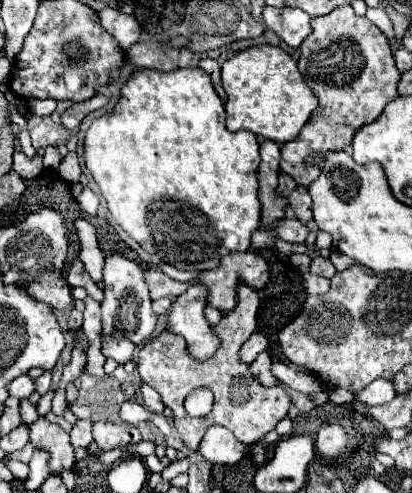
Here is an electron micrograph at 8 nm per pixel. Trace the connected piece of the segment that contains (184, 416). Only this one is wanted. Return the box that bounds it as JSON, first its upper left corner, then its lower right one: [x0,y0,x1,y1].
[138,286,290,452]

